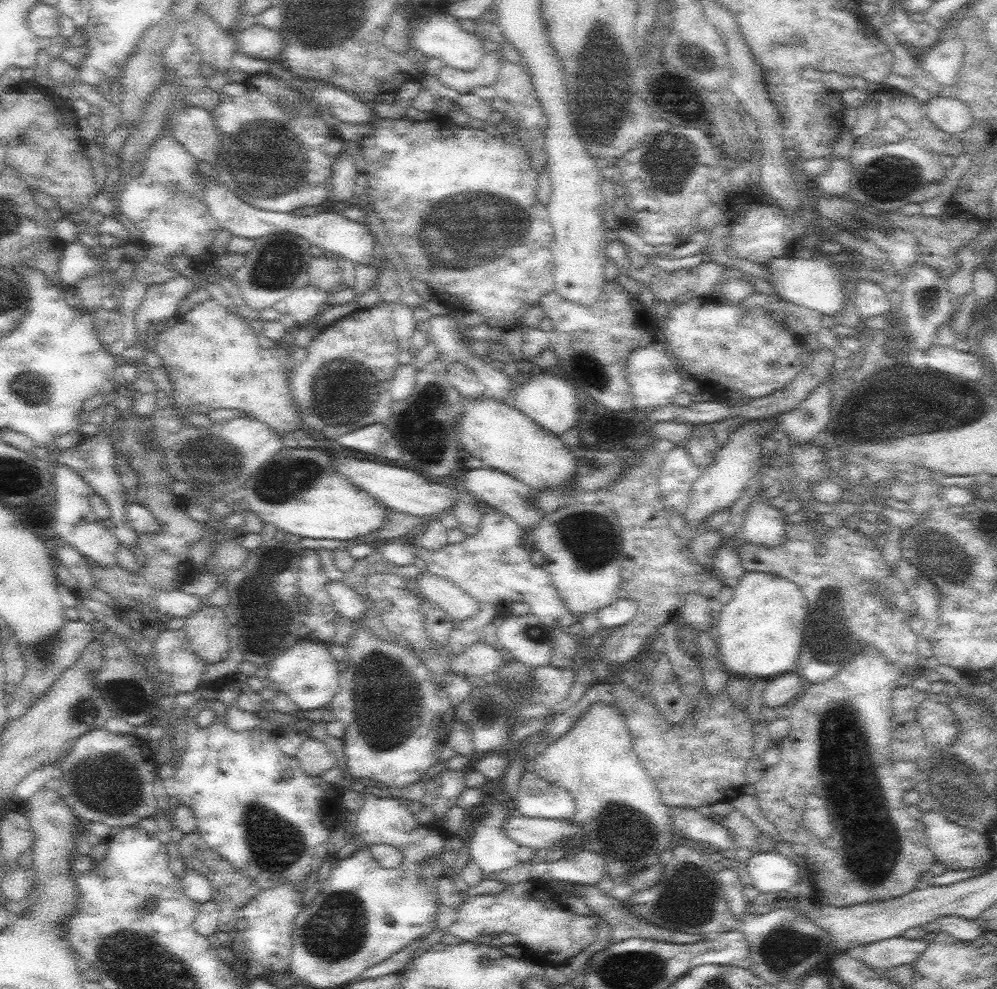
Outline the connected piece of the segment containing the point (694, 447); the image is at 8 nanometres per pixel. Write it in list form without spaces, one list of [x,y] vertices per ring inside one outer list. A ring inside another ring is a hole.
[[[698,424],[694,426],[694,432],[684,446],[688,449],[688,454],[692,456],[694,463],[704,470],[712,465],[716,459],[716,454],[721,449],[715,432],[709,426]]]

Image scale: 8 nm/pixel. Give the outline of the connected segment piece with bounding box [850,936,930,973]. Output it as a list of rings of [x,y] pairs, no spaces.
[[[895,937],[876,943],[864,945],[850,953],[863,960],[870,968],[880,969],[893,973],[896,966],[912,964],[928,949],[930,937],[910,940],[908,938]]]

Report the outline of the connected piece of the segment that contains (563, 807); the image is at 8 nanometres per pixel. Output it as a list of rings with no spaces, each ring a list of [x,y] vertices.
[[[535,770],[525,771],[516,794],[517,811],[523,817],[568,820],[576,812],[575,798],[563,786],[550,782]]]

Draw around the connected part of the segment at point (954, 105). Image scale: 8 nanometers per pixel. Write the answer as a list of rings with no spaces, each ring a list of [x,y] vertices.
[[[932,97],[926,102],[929,119],[951,137],[957,137],[972,126],[973,112],[961,100],[954,97]]]

